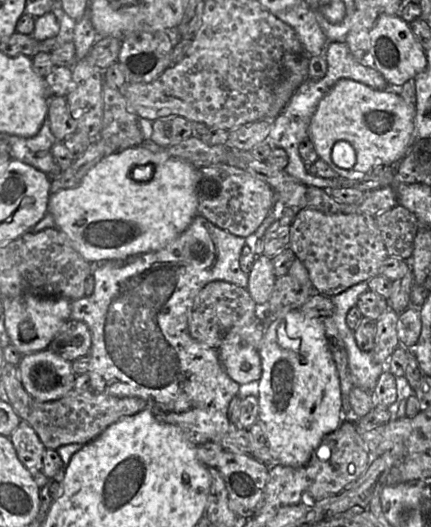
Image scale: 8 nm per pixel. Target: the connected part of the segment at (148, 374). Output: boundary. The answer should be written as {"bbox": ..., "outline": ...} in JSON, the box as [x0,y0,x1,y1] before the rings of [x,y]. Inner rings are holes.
{"bbox":[70,214,249,445],"outline":[[[197,214],[184,232],[166,247],[158,251],[138,255],[135,258],[128,258],[124,261],[105,261],[99,264],[92,264],[92,276],[95,280],[94,291],[90,296],[84,296],[72,301],[70,316],[72,320],[84,322],[91,332],[90,365],[87,374],[90,377],[92,391],[115,397],[140,398],[146,402],[146,408],[150,410],[158,421],[179,427],[191,444],[200,445],[206,442],[218,444],[220,439],[233,426],[228,420],[227,410],[232,398],[238,395],[240,385],[228,376],[220,362],[216,349],[207,347],[190,336],[188,331],[188,317],[195,298],[204,286],[212,281],[225,281],[247,289],[249,276],[241,270],[239,265],[240,254],[244,246],[245,238],[218,228],[203,216]]]}

